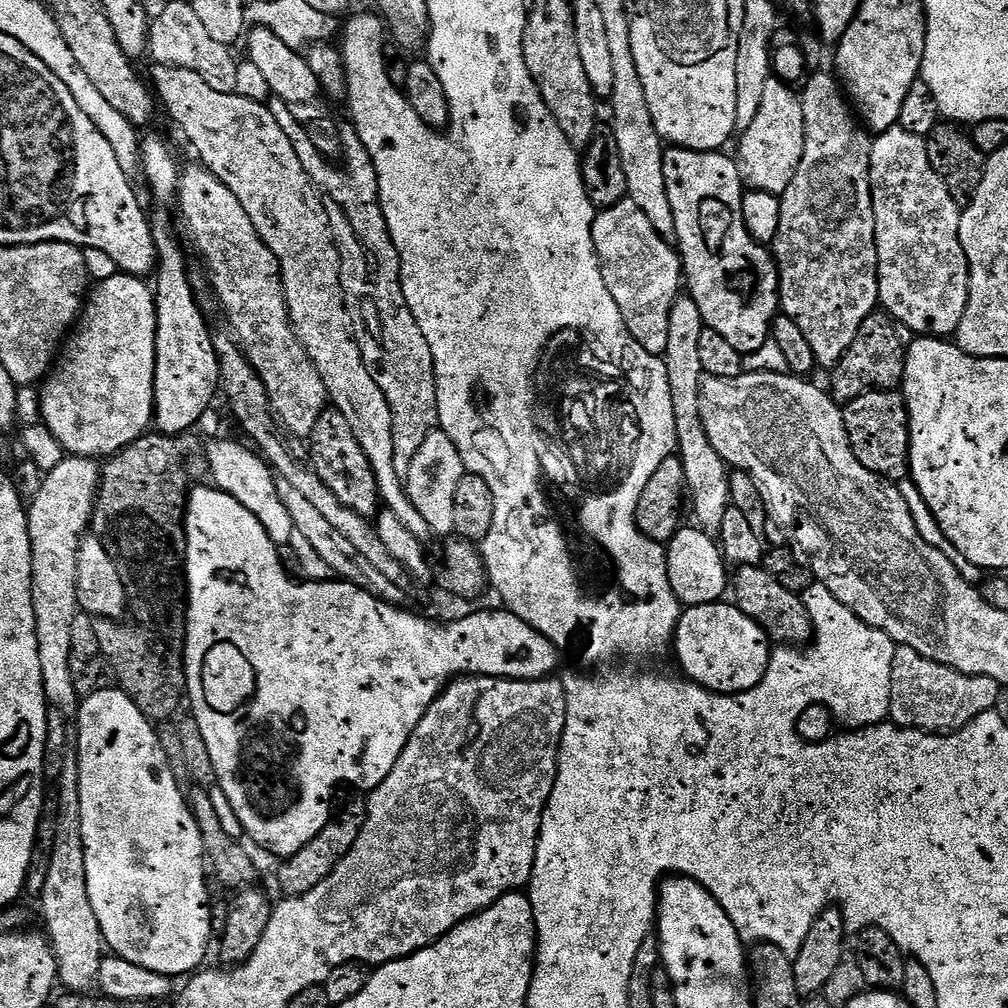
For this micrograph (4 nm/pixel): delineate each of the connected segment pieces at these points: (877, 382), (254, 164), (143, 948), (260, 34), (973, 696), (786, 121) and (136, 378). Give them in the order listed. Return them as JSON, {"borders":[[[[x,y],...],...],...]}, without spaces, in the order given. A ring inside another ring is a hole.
{"borders":[[[[883,310],[871,312],[858,330],[858,338],[850,342],[850,350],[831,369],[830,395],[837,404],[845,406],[852,400],[876,389],[893,391],[904,383],[904,358],[906,347],[897,337],[896,321]]],[[[156,64],[153,69],[150,84],[162,108],[168,111],[169,118],[184,131],[185,138],[200,155],[199,163],[217,176],[238,198],[262,242],[273,251],[292,331],[306,350],[310,362],[314,362],[314,370],[318,370],[318,378],[322,378],[328,391],[331,407],[340,412],[346,422],[350,422],[350,430],[354,430],[354,438],[358,438],[358,446],[362,446],[362,452],[370,462],[370,470],[374,470],[383,507],[396,512],[398,518],[402,518],[404,525],[412,531],[414,538],[431,541],[433,535],[430,526],[426,526],[426,518],[414,510],[414,502],[410,502],[408,497],[405,477],[400,476],[394,466],[394,414],[390,414],[390,402],[386,402],[386,394],[378,390],[378,382],[370,378],[370,370],[366,370],[366,362],[352,335],[352,323],[344,305],[344,291],[340,281],[340,255],[328,211],[324,208],[325,199],[306,174],[302,162],[298,162],[298,154],[294,154],[290,138],[286,138],[282,126],[278,126],[267,103],[251,101],[235,92],[218,94],[218,90],[213,90],[203,80],[202,74],[194,74],[194,70],[182,70],[178,66],[165,64]]],[[[115,687],[85,695],[79,701],[79,713],[75,717],[74,724],[74,751],[81,778],[81,822],[82,843],[85,846],[86,885],[90,891],[89,902],[94,908],[94,914],[97,915],[104,943],[115,955],[121,956],[126,962],[134,962],[134,966],[146,966],[146,970],[150,970],[150,964],[152,964],[152,970],[158,974],[166,974],[173,978],[184,975],[187,977],[203,965],[200,963],[203,962],[204,955],[208,952],[208,939],[212,936],[212,916],[208,913],[208,884],[204,881],[206,857],[198,822],[194,818],[186,797],[178,790],[178,785],[174,782],[170,762],[166,760],[166,753],[159,745],[153,721],[146,719],[142,710],[134,706],[130,697],[121,692],[119,687]]],[[[253,27],[247,33],[247,40],[247,59],[262,70],[271,95],[277,100],[286,102],[290,114],[294,114],[294,118],[306,130],[310,142],[314,142],[316,149],[325,158],[332,158],[335,152],[337,155],[341,151],[338,124],[337,121],[332,121],[332,112],[328,109],[330,107],[329,101],[320,91],[320,83],[318,78],[314,78],[314,70],[310,70],[307,55],[286,46],[286,42],[282,42],[282,38],[278,38],[278,34],[274,34],[268,28]]],[[[897,647],[888,714],[897,728],[919,728],[937,734],[957,732],[974,722],[978,714],[995,709],[1001,687],[994,678],[967,676],[918,654],[918,650]]],[[[771,79],[766,82],[766,90],[762,94],[762,106],[758,106],[758,115],[750,122],[750,130],[739,133],[740,149],[734,152],[734,159],[745,189],[754,192],[769,192],[780,196],[794,182],[794,174],[798,174],[798,162],[802,162],[802,150],[806,142],[804,119],[802,118],[802,102],[797,89],[783,80]]],[[[117,274],[109,280],[99,281],[91,289],[78,323],[55,361],[54,371],[39,389],[40,412],[44,415],[42,424],[69,456],[111,457],[145,435],[153,423],[156,398],[156,297],[153,289],[149,285],[147,288],[144,283],[141,277]]]]}

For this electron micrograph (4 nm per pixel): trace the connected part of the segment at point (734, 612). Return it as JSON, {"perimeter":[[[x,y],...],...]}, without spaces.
{"perimeter":[[[732,602],[685,607],[676,627],[674,652],[675,648],[679,671],[687,679],[711,692],[725,694],[755,690],[772,662],[774,651],[763,626]]]}

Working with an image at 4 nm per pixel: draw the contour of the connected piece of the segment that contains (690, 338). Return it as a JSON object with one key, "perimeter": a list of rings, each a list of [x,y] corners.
{"perimeter":[[[688,294],[677,296],[670,310],[670,338],[666,342],[662,359],[670,382],[670,402],[674,402],[676,447],[682,466],[686,470],[690,504],[691,507],[693,504],[696,510],[695,523],[705,532],[716,534],[719,533],[722,520],[726,518],[726,510],[730,506],[728,494],[730,468],[720,457],[718,450],[714,450],[714,446],[710,444],[710,438],[706,436],[706,426],[702,424],[700,384],[706,373],[702,370],[699,341],[705,326],[702,310],[698,310],[698,302],[694,302]]]}

